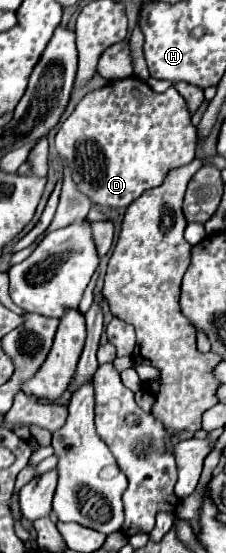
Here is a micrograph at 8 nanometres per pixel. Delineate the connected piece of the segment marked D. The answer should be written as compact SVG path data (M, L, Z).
M136 77L118 79L112 85L88 93L58 129L56 149L70 165L80 191L100 207L128 207L146 189L162 185L168 171L182 167L196 157L194 125L182 95L178 95L174 87L164 93L156 93Z

